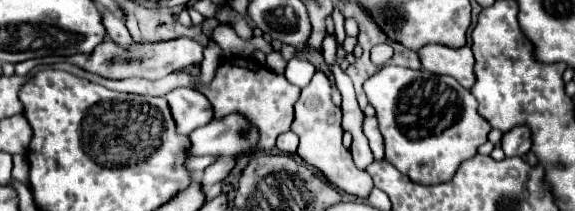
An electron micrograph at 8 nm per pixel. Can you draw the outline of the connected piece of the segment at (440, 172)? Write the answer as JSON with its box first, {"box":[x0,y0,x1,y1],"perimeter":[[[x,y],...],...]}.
{"box":[363,65,491,185],"perimeter":[[[385,65],[363,87],[377,111],[385,159],[419,185],[449,181],[459,165],[477,153],[491,131],[487,119],[477,113],[477,101],[471,91],[461,87],[453,77],[435,75],[425,69],[413,71]]]}

